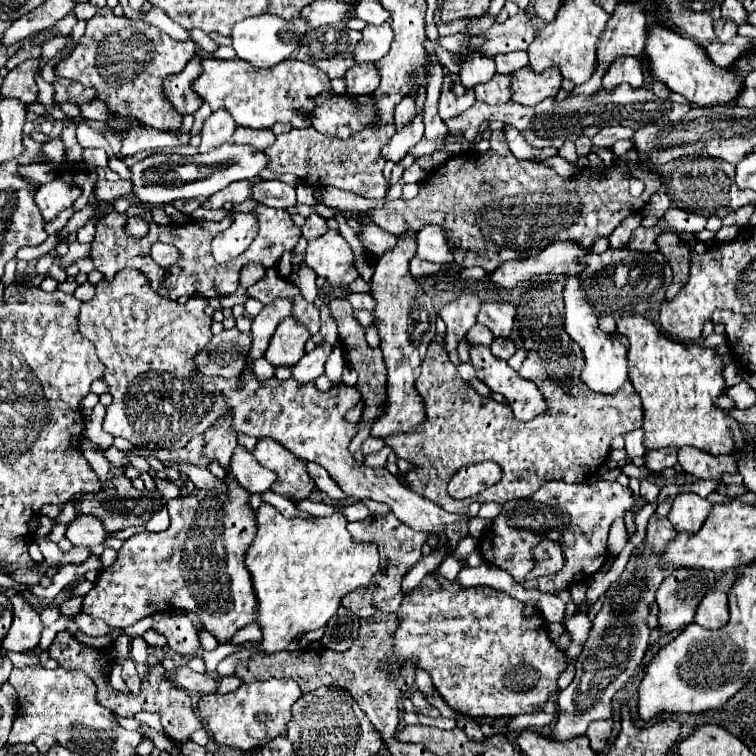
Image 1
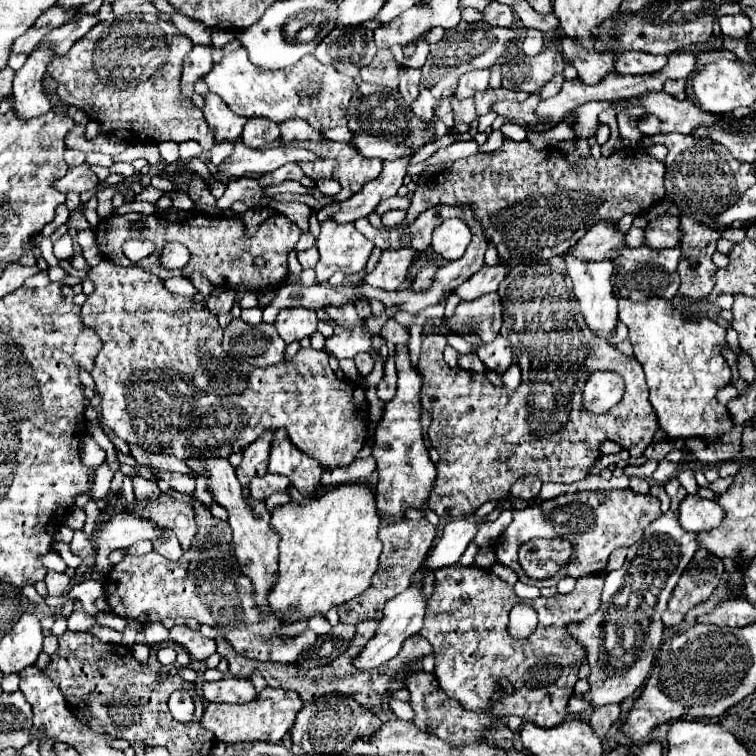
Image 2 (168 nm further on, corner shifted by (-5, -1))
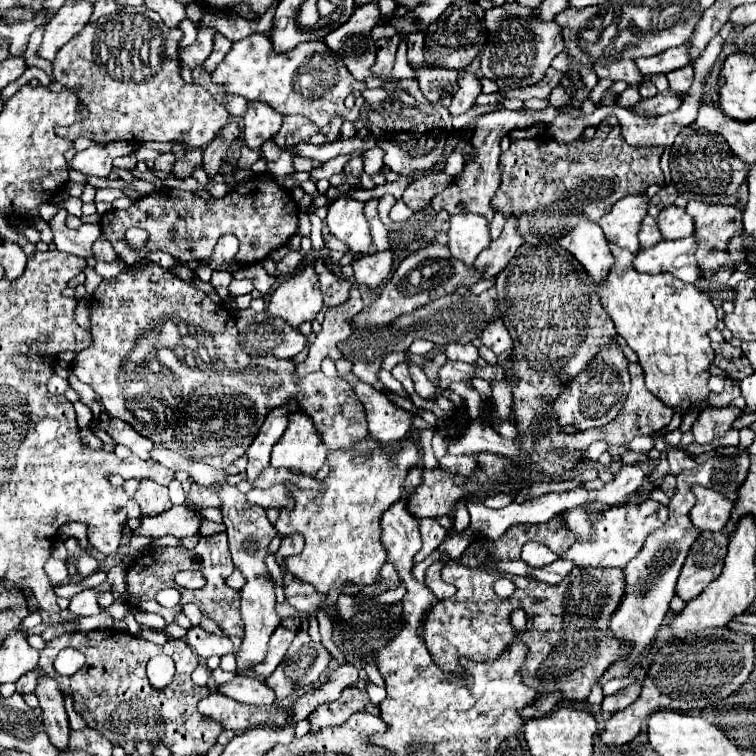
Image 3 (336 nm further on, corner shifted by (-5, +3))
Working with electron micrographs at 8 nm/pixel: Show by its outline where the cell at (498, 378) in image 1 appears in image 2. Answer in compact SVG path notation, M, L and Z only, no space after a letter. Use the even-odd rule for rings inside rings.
M497 336L493 342L489 344L481 344L477 350L477 356L481 358L481 362L487 366L487 370L497 372L499 376L503 376L507 372L507 368L513 362L513 350L507 338Z

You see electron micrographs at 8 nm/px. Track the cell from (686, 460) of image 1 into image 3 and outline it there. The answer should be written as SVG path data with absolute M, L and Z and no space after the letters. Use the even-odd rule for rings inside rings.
M735 406L705 408L705 412L701 412L701 416L697 416L697 420L691 426L691 434L695 436L695 442L705 444L717 436L723 436L739 414L741 410Z

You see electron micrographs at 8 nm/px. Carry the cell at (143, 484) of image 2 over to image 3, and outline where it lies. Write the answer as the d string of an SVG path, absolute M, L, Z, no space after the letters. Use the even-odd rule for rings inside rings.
M143 480L133 498L141 508L141 516L155 516L173 506L169 500L167 488L157 482L151 482L151 480Z

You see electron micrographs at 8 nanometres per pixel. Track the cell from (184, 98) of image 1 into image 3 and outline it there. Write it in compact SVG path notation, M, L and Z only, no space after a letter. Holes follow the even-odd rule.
M205 26L205 28L201 28L199 30L199 34L197 34L197 40L191 44L191 46L187 46L187 48L183 48L181 52L179 52L179 60L183 62L183 66L185 68L197 68L197 66L201 66L203 62L205 62L205 58L211 54L211 50L213 50L213 36L217 34L217 30L215 28L211 28L211 26Z

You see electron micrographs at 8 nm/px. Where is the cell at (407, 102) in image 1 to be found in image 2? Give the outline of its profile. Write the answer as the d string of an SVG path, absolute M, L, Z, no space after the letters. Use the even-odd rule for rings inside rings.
M413 68L401 72L399 94L401 94L401 98L403 98L403 102L407 106L411 106L417 100L417 96L419 96L419 76L421 76L421 72L413 70Z

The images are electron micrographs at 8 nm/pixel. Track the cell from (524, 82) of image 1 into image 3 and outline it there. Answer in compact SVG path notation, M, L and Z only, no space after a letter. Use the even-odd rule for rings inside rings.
M507 2L503 6L485 10L487 44L479 54L481 72L485 78L493 80L503 92L513 88L525 88L541 80L545 70L551 66L551 60L565 50L561 26L555 20L551 22L541 22L537 18L527 20L525 12L531 14L531 8L519 6L515 2Z

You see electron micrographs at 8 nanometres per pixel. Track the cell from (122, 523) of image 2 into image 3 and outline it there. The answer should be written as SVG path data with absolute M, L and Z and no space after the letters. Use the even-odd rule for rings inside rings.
M173 506L171 510L147 518L141 518L141 526L133 532L133 534L143 534L143 536L153 536L153 538L161 538L161 536L175 536L175 538L185 538L185 536L193 536L199 534L201 528L201 518L189 510L187 506Z

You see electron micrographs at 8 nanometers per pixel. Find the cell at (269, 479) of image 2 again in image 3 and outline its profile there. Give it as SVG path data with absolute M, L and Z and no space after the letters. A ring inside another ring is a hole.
M275 484L267 490L251 490L247 494L247 500L261 508L275 508L275 510L293 508L293 496L289 496L289 488L285 484Z

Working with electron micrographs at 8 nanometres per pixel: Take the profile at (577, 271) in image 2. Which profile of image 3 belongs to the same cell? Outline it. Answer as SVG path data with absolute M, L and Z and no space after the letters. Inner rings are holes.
M581 216L577 228L573 228L565 236L561 236L559 244L567 252L573 252L573 256L579 260L579 264L593 278L595 286L601 286L601 282L605 280L605 276L609 274L609 268L613 264L609 242L605 240L601 226L597 226L587 216Z

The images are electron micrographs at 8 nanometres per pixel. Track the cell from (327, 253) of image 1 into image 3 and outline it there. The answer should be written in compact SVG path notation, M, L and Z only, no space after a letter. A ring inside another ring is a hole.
M341 194L331 206L327 214L327 226L333 236L349 246L349 250L357 256L369 254L371 250L371 230L369 222L363 214L363 202L351 196Z

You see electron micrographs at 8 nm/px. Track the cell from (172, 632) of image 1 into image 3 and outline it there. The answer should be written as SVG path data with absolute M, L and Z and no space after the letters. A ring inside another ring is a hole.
M199 626L189 628L187 632L187 640L185 640L195 654L209 658L209 656L225 656L225 654L233 654L235 646L227 636L217 636L217 634L209 634Z

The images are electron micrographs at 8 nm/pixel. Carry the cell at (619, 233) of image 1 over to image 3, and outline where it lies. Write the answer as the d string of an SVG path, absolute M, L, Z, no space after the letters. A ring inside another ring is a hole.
M647 216L647 218L643 220L641 232L639 232L639 242L641 242L641 246L649 248L649 246L657 244L661 238L663 238L663 236L661 236L661 232L659 232L659 228L657 228L657 220L651 218L651 216Z

